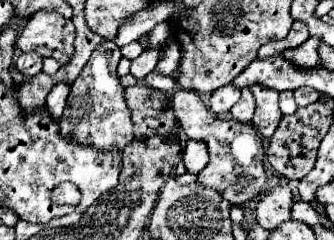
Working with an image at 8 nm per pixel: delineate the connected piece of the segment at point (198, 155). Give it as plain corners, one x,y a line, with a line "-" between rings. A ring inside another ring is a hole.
188,140
186,146
184,146
184,166
190,174
198,174
206,162
208,162
208,150
206,150
206,144
204,142
194,142
194,140

